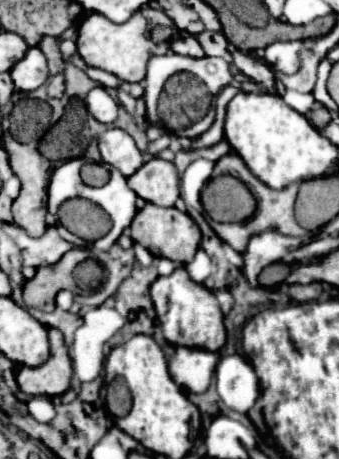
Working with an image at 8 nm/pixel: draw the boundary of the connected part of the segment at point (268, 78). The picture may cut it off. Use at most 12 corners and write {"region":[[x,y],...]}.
{"region":[[233,50],[233,64],[275,94],[275,72]]}

